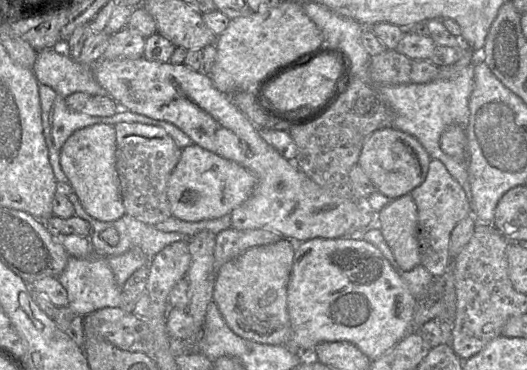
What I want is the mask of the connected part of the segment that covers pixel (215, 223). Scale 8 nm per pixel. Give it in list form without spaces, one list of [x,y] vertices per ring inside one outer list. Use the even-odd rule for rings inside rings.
[[[74,191],[67,197],[74,206],[75,215],[91,225],[91,233],[88,238],[93,247],[93,255],[87,258],[70,256],[67,266],[57,277],[67,291],[68,306],[82,317],[106,307],[120,308],[122,287],[125,282],[167,245],[191,238],[203,230],[217,235],[231,227],[231,213],[198,222],[183,221],[171,215],[165,221],[154,226],[143,223],[127,213],[115,221],[103,222],[93,218],[84,210]],[[108,228],[114,228],[118,234],[118,243],[115,245],[110,245],[101,238],[101,233]]]

